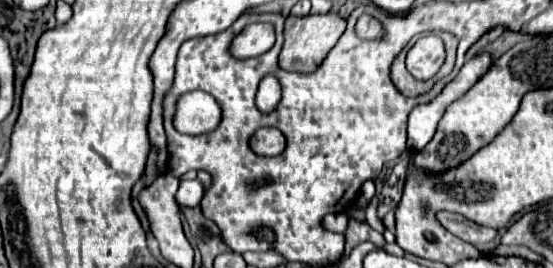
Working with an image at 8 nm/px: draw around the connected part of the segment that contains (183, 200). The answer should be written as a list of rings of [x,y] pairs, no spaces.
[[[200,179],[182,181],[176,197],[178,197],[178,203],[182,207],[196,207],[196,205],[200,205],[200,201],[204,197],[204,187],[202,187]]]

